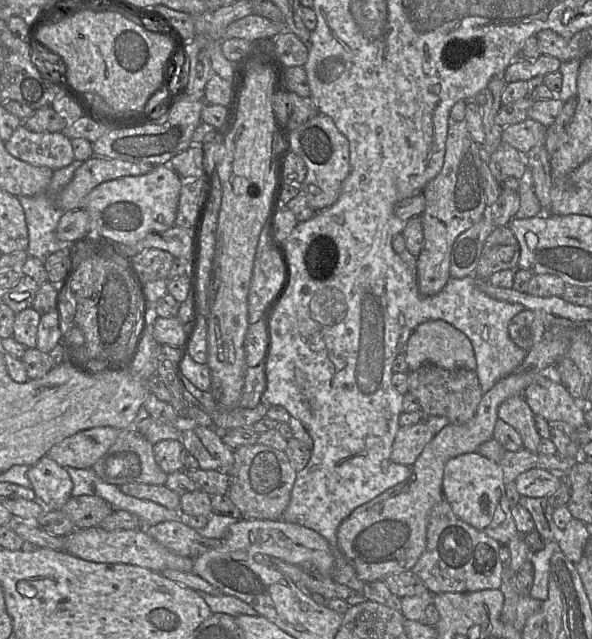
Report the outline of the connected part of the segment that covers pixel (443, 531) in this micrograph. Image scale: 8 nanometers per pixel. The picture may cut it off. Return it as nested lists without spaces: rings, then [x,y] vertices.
[[[445,498],[430,511],[426,548],[411,569],[433,594],[470,593],[499,589],[504,564],[499,557],[499,542],[459,519]]]

